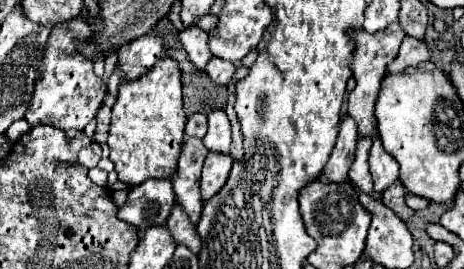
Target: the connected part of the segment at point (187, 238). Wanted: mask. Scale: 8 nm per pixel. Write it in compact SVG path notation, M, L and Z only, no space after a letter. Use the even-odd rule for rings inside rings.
M174 205L172 207L172 213L166 221L172 237L176 237L176 243L182 243L182 245L188 245L194 253L200 251L200 245L202 245L202 239L196 231L196 225L188 219L188 213L184 213L184 209L180 205Z

